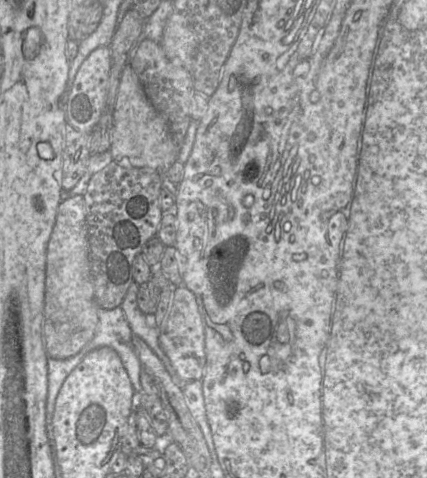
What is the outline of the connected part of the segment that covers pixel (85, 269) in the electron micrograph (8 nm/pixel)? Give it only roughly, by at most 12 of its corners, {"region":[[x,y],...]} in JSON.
{"region":[[85,200],[59,203],[47,245],[43,338],[68,359],[98,308]]}

